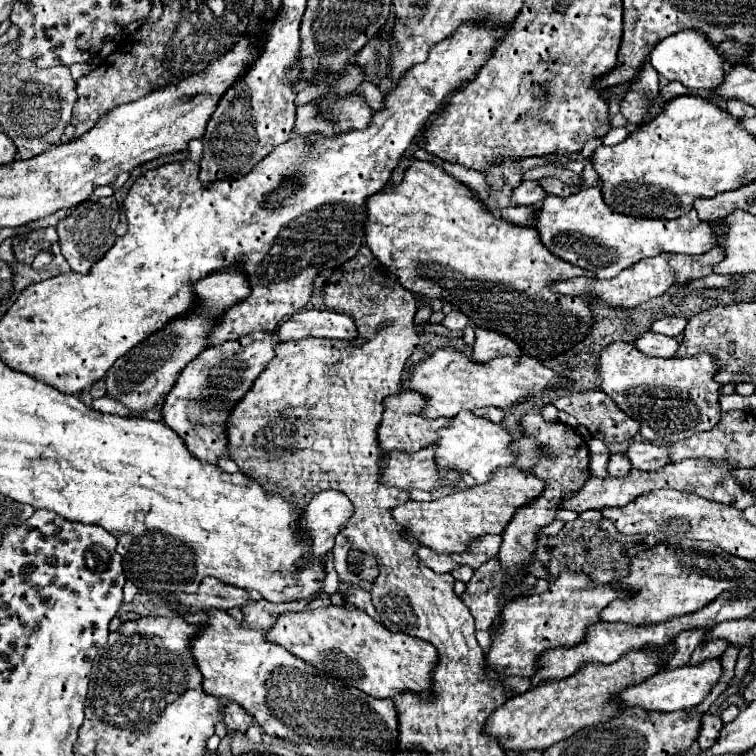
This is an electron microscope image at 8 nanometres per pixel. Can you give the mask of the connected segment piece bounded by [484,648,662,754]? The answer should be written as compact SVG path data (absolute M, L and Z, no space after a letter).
M662 648L648 652L628 652L612 664L588 664L574 676L548 680L524 694L510 696L488 716L484 734L496 738L504 752L526 754L532 750L546 750L552 744L570 738L580 728L594 726L616 716L620 710L618 694L622 688L654 676L660 668L660 652Z

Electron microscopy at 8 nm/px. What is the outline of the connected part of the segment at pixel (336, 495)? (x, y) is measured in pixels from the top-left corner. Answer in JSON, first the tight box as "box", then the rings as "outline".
{"box":[298,490,352,558],"outline":[[[324,490],[310,500],[298,518],[298,532],[312,538],[312,558],[322,558],[334,546],[336,534],[350,516],[352,504],[338,490]]]}

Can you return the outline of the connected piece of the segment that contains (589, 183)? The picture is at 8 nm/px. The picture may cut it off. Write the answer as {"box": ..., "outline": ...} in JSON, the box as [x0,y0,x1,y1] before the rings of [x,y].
{"box":[581,160,598,189],"outline":[[[587,160],[583,172],[581,173],[581,189],[598,185],[598,175],[596,174],[591,161]]]}

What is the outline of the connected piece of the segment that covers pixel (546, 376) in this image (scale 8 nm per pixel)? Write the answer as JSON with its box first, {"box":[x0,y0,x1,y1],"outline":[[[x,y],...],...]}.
{"box":[408,348,568,418],"outline":[[[440,348],[432,356],[422,358],[408,372],[410,388],[420,392],[426,400],[422,416],[452,418],[460,410],[474,410],[480,406],[504,408],[530,394],[542,394],[546,388],[556,384],[566,384],[568,380],[560,378],[556,372],[546,368],[540,360],[532,356],[502,356],[490,360],[488,364],[476,364],[458,348]]]}

